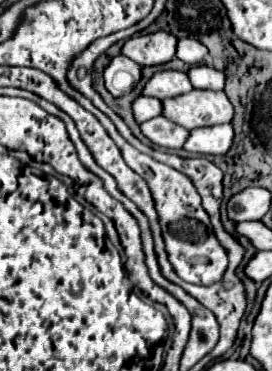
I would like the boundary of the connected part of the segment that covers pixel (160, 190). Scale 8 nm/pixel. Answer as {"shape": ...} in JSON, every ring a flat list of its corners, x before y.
{"shape":[[58,79,56,81,70,97,74,97,84,109,88,109,100,123,102,127,108,131,108,135,112,137,112,141,118,145,118,149,122,151,122,157,126,161,126,165,136,171,150,187,152,197,156,201,156,209,160,215,160,225,162,225,162,237,166,241,166,251,168,251,168,259,172,263,172,267,176,269,176,273,188,281,188,283,196,283,196,285,214,285,216,281,220,281,226,273,228,267,228,255,226,249,220,245,220,241,216,239,216,235,212,233,212,225,210,225,210,217,202,207,202,199,198,197,198,191,194,187,194,183,180,171,154,161,152,157,140,153,138,149,134,149,114,127,114,123,92,105,90,99,86,99,82,93,78,93,68,81]]}

